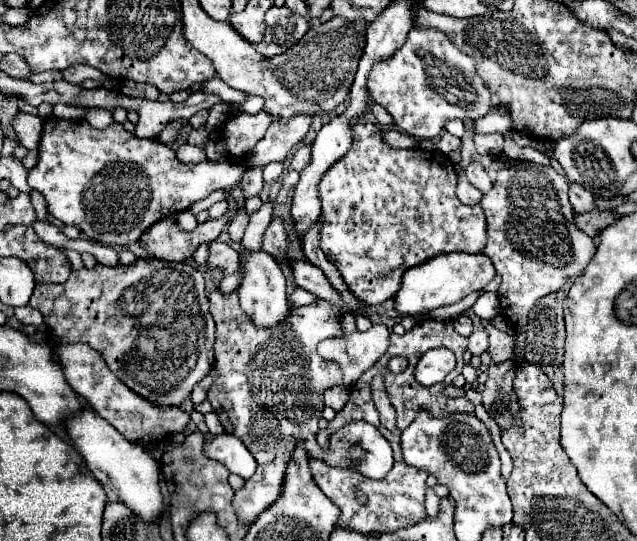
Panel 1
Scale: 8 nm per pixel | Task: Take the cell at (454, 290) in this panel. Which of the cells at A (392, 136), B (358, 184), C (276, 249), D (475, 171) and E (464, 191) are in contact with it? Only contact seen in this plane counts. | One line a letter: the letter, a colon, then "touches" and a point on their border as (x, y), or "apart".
A: apart
B: touches (430, 259)
C: apart
D: apart
E: apart

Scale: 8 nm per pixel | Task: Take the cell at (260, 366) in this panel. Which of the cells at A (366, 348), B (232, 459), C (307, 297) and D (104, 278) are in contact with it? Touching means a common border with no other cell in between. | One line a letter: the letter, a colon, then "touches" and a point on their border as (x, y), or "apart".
A: touches (330, 359)
B: touches (247, 449)
C: touches (306, 304)
D: touches (215, 327)

